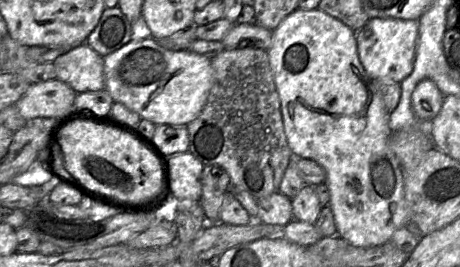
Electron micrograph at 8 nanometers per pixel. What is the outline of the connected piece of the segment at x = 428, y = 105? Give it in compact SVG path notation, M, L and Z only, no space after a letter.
M424 79L417 84L412 93L412 110L418 119L432 121L439 114L444 98L435 82Z

